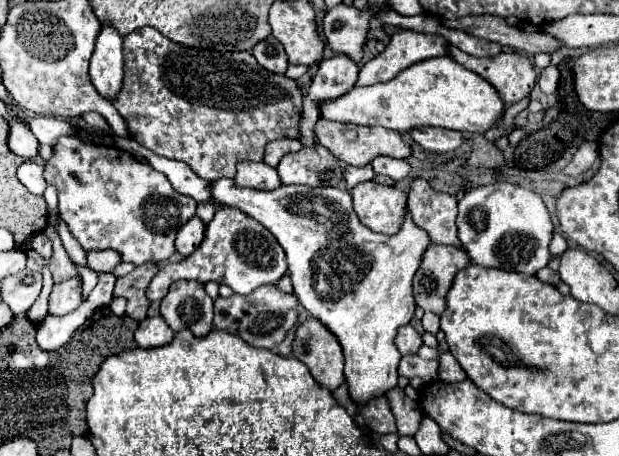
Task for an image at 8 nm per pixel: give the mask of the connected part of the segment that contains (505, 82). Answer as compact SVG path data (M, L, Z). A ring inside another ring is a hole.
M448 44L448 54L454 56L458 64L480 74L494 88L498 88L506 106L528 96L536 84L536 72L532 68L530 58L524 54L500 52L496 56L476 58L466 52L460 52L460 48L454 48L450 44Z

